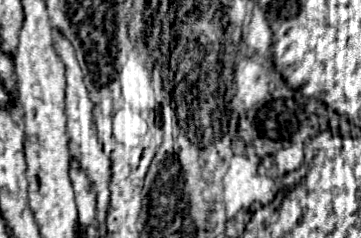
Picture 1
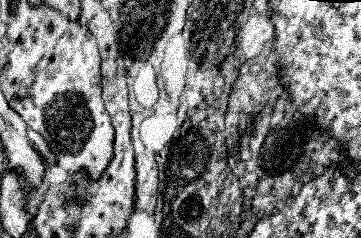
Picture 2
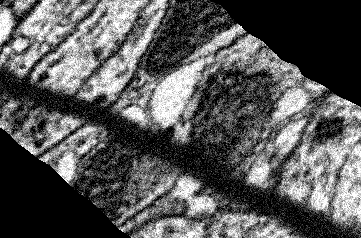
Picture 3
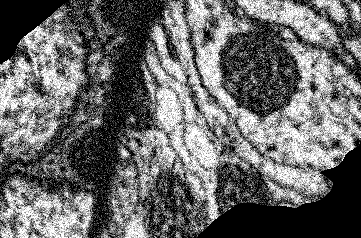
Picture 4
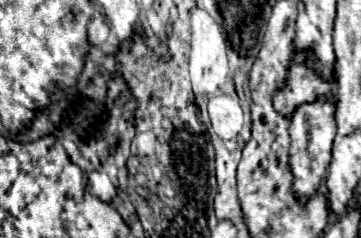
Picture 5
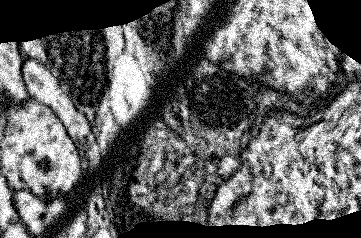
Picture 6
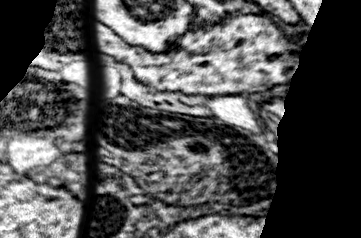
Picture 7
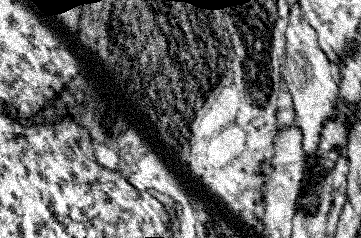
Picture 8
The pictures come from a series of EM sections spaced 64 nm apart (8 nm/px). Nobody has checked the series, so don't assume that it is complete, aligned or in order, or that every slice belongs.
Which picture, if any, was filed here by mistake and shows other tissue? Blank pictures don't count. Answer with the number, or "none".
none

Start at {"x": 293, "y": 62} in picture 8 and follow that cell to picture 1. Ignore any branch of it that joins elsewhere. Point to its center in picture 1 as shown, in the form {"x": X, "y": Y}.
{"x": 39, "y": 72}

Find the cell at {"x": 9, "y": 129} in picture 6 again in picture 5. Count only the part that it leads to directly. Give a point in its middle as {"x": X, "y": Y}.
{"x": 304, "y": 88}

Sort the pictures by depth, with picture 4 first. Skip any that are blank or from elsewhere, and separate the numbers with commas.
4, 2, 7, 6, 5, 3, 1, 8

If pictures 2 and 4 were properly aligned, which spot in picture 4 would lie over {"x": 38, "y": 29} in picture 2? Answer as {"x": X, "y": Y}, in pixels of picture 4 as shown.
{"x": 343, "y": 132}

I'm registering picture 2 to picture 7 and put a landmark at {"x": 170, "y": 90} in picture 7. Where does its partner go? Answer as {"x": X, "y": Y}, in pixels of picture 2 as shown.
{"x": 135, "y": 193}

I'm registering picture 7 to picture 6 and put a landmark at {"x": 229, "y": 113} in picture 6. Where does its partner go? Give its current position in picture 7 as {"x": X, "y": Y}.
{"x": 103, "y": 229}

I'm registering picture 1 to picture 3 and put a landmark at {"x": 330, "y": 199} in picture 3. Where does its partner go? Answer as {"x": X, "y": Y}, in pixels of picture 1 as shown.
{"x": 330, "y": 33}

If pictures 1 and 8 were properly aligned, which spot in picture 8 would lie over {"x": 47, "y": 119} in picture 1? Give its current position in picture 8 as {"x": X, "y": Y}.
{"x": 315, "y": 118}

